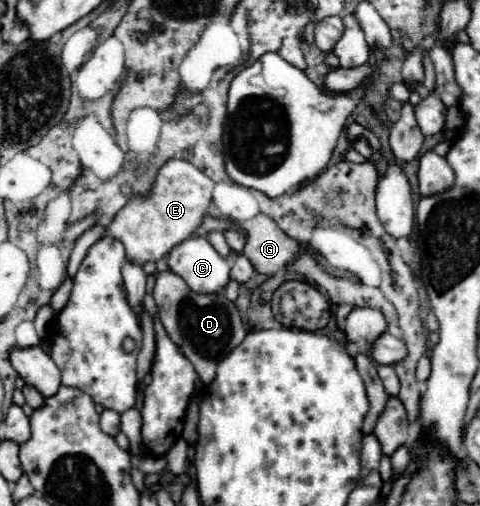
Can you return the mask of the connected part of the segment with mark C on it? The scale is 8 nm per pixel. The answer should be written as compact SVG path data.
M192 236L172 248L168 268L176 272L192 292L224 292L230 280L230 266L202 236Z

